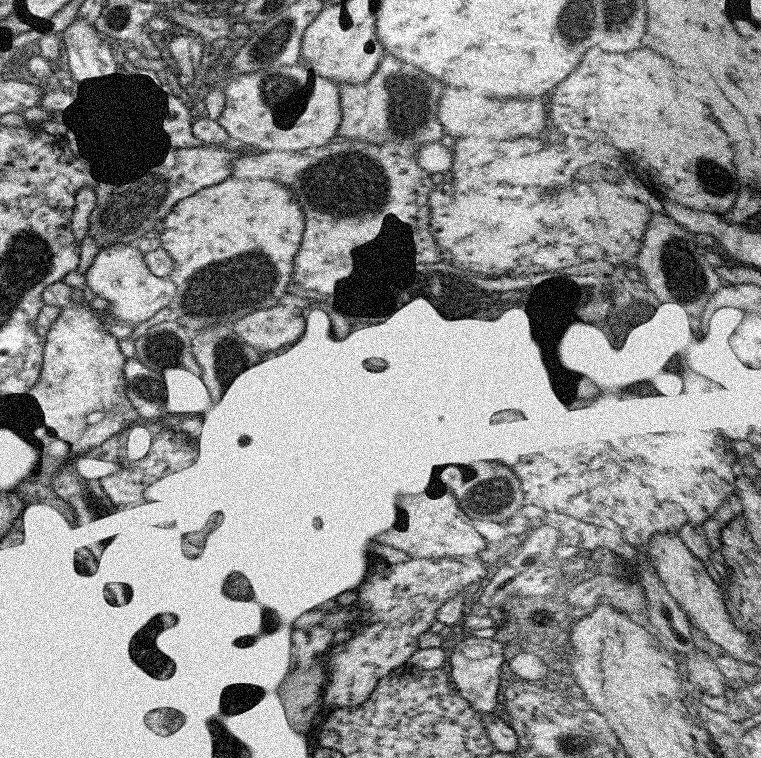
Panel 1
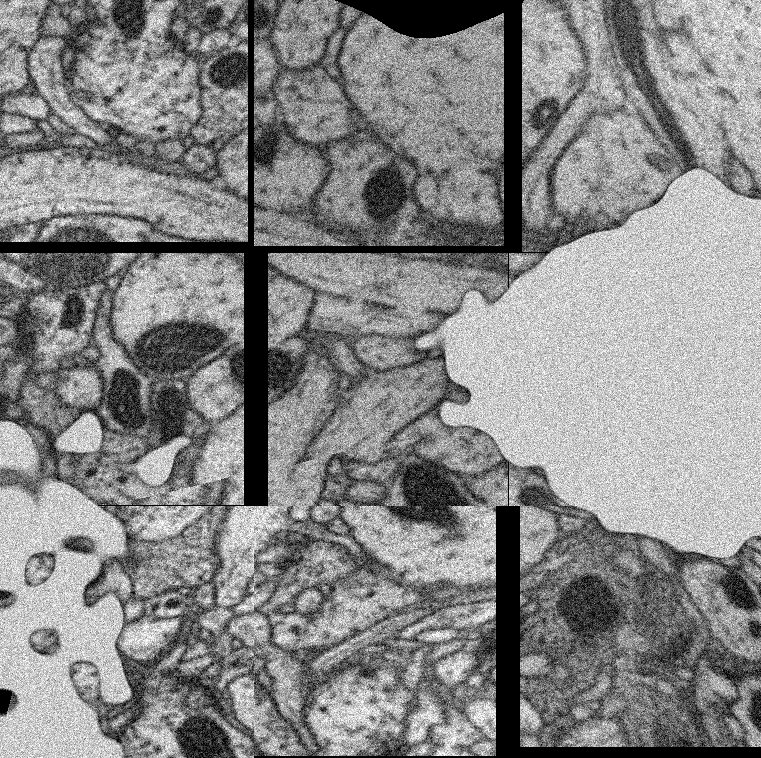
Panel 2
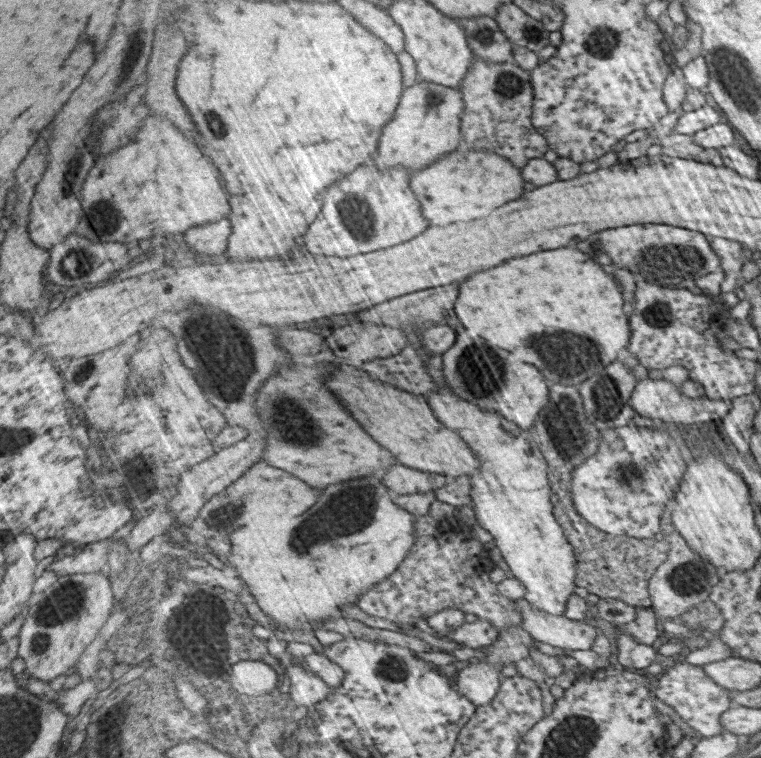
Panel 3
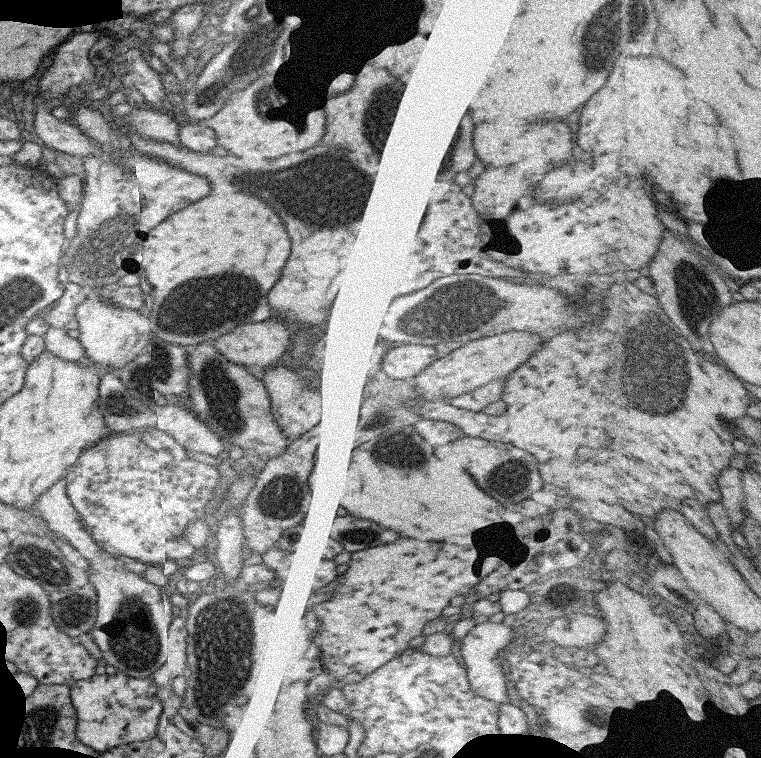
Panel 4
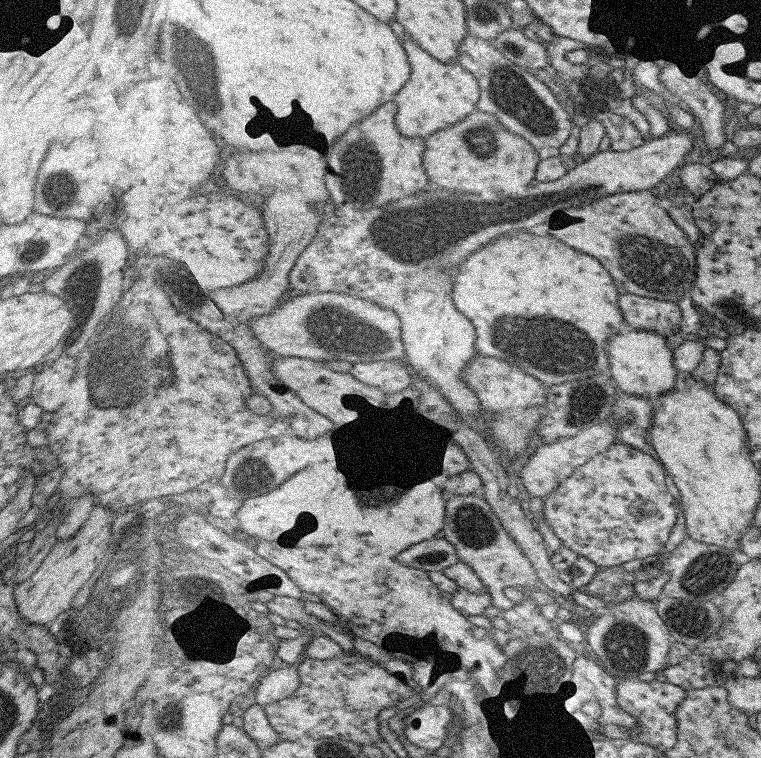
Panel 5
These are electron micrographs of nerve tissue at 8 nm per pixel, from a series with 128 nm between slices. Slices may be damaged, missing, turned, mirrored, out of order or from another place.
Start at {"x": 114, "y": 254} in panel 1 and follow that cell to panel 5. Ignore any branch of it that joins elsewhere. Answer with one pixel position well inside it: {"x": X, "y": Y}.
{"x": 641, "y": 364}

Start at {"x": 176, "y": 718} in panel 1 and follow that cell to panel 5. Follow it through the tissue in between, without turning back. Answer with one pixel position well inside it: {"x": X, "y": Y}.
{"x": 654, "y": 705}

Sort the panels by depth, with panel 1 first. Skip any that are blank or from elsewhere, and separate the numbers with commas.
1, 4, 5, 2, 3

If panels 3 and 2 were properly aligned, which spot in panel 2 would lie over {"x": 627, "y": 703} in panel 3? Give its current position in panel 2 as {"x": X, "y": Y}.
{"x": 149, "y": 702}

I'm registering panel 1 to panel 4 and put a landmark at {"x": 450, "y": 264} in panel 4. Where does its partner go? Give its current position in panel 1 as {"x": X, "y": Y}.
{"x": 423, "y": 253}

